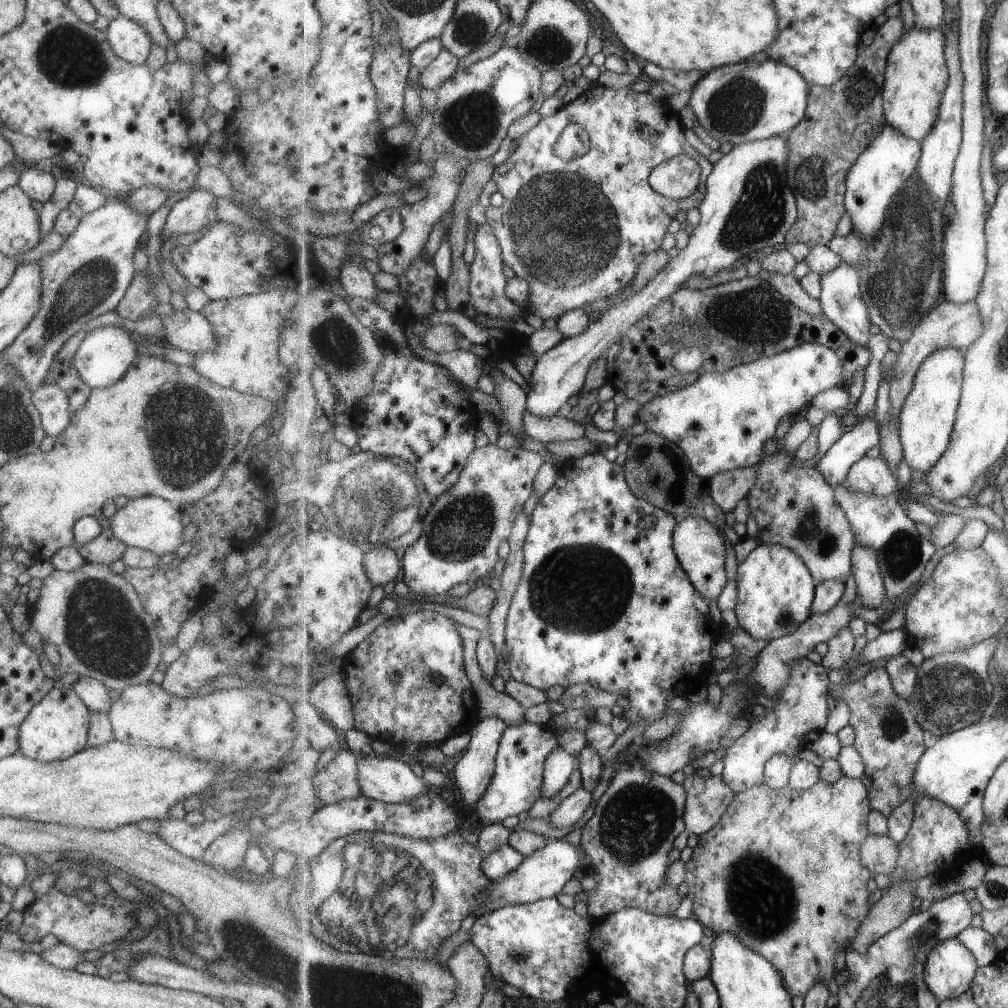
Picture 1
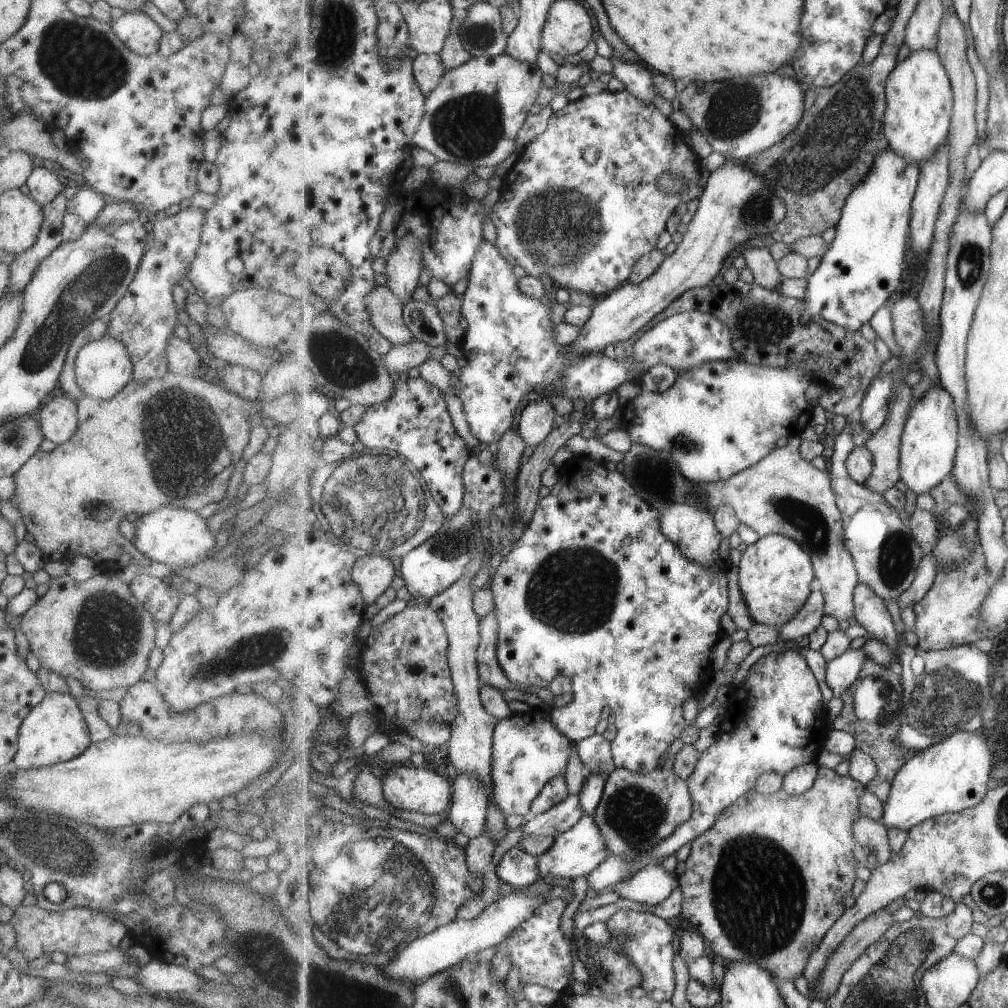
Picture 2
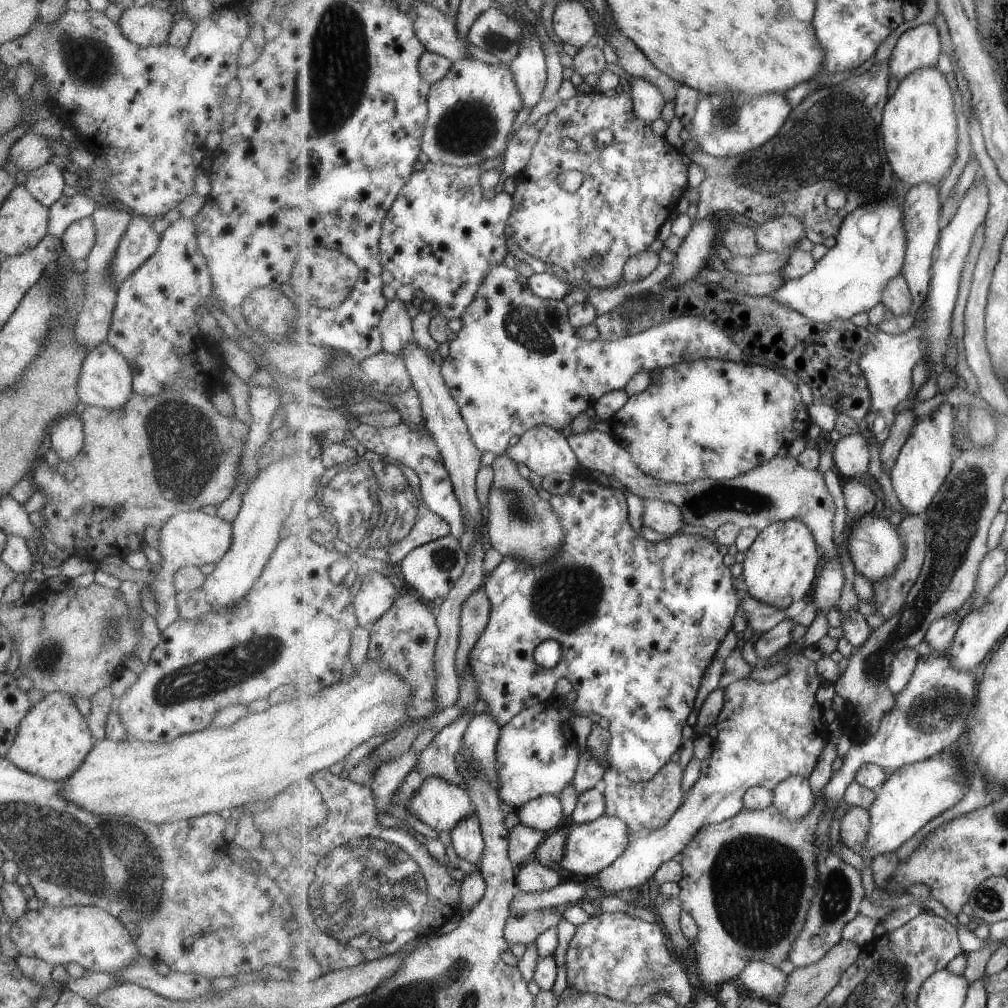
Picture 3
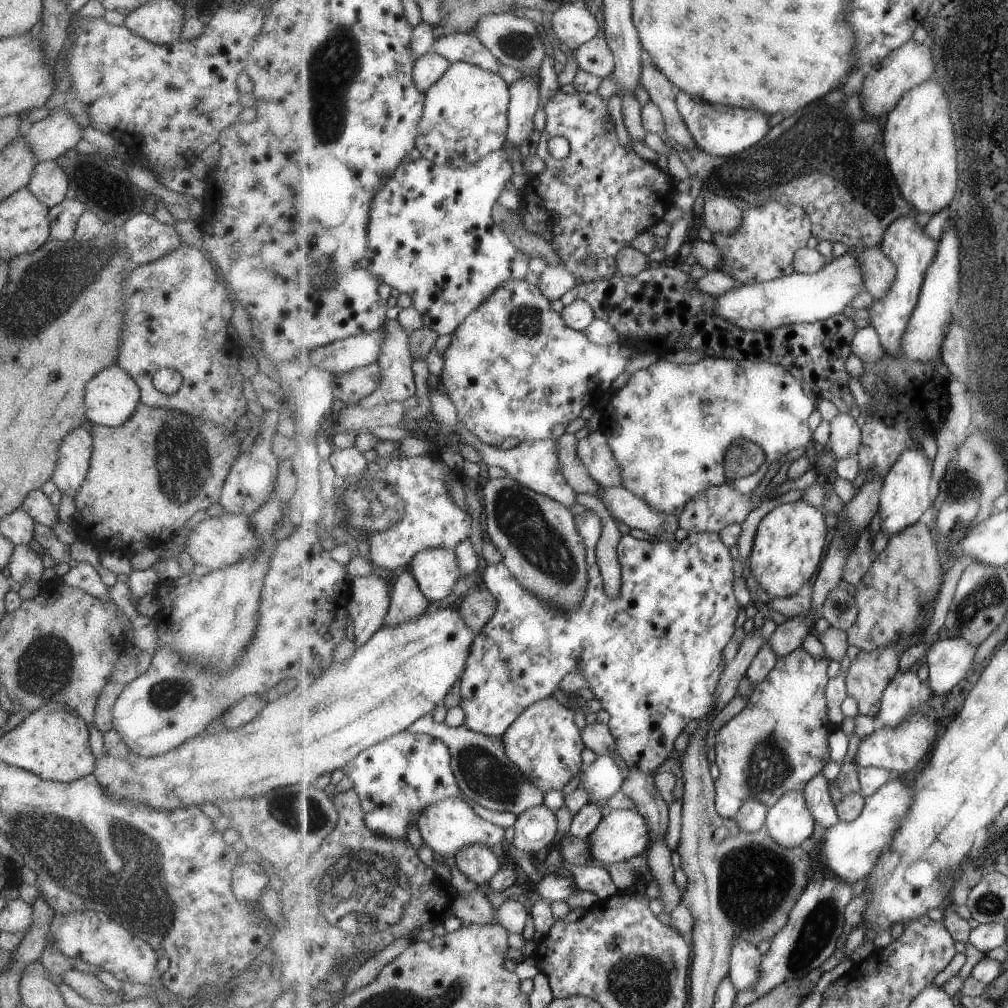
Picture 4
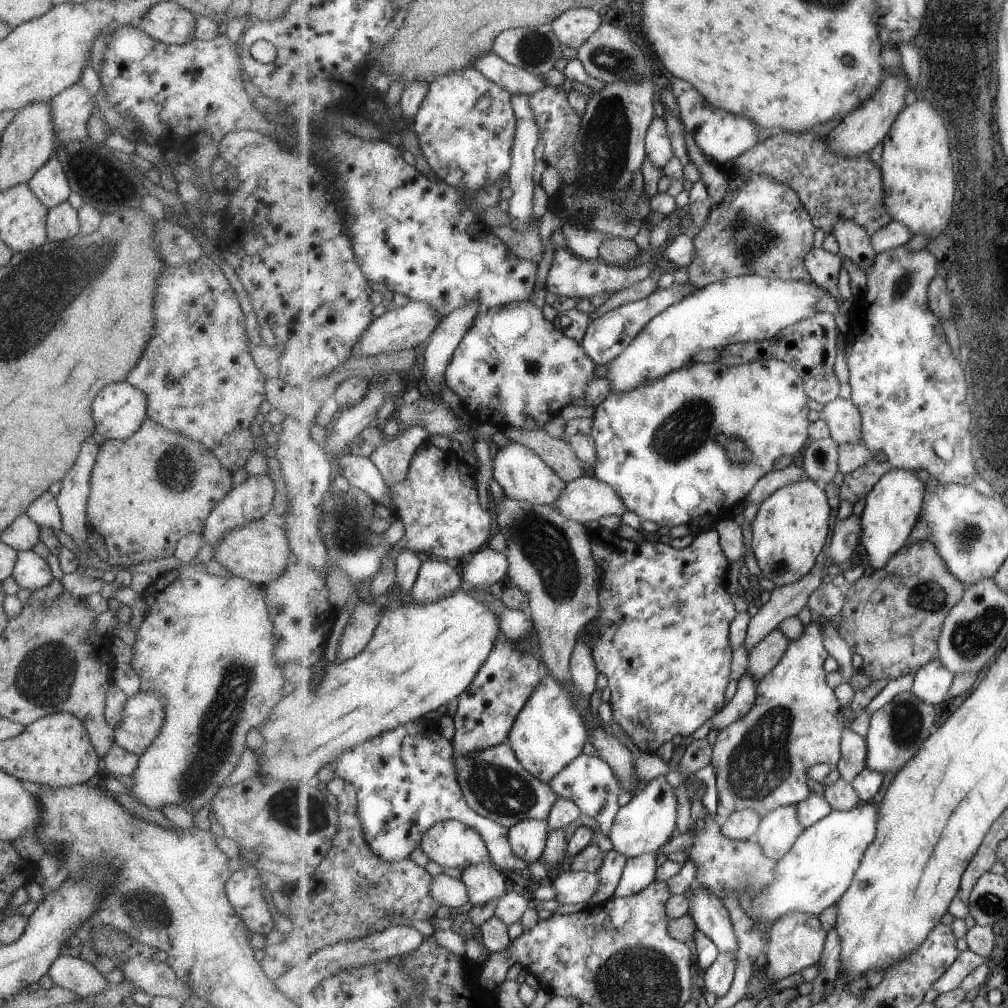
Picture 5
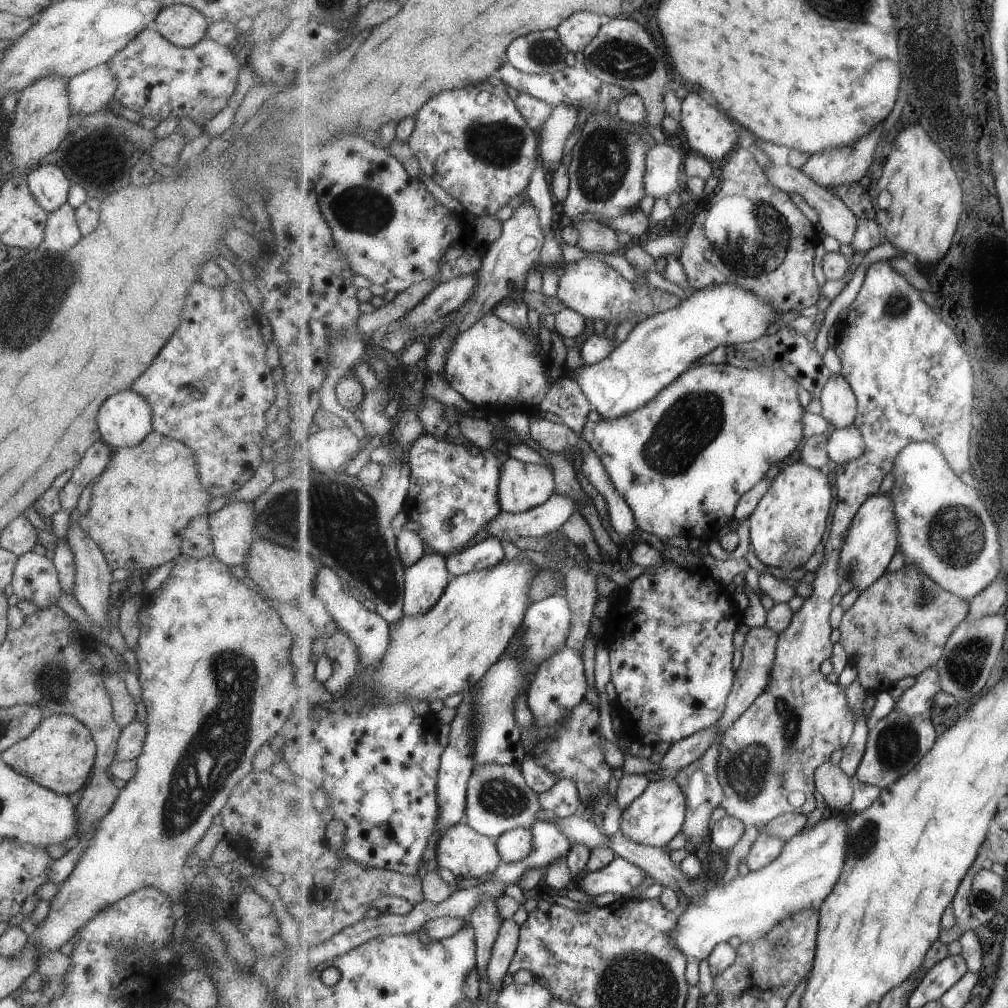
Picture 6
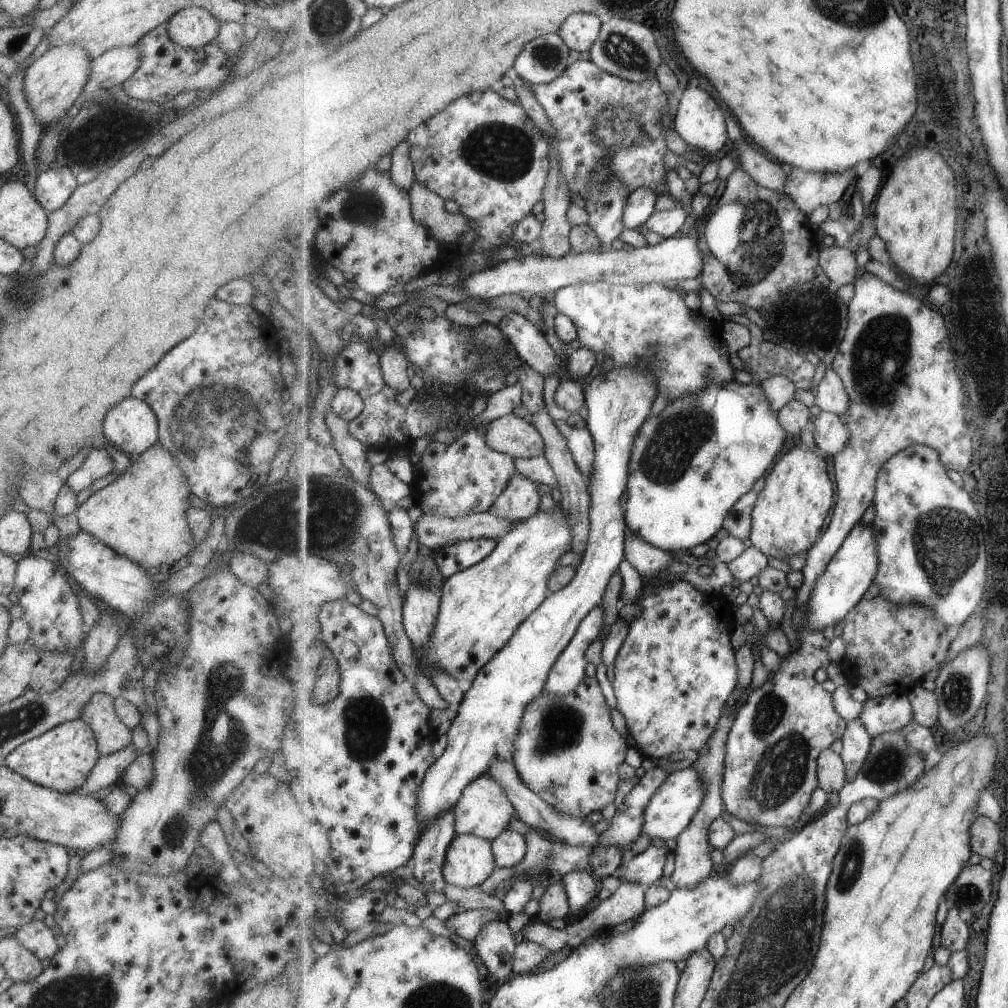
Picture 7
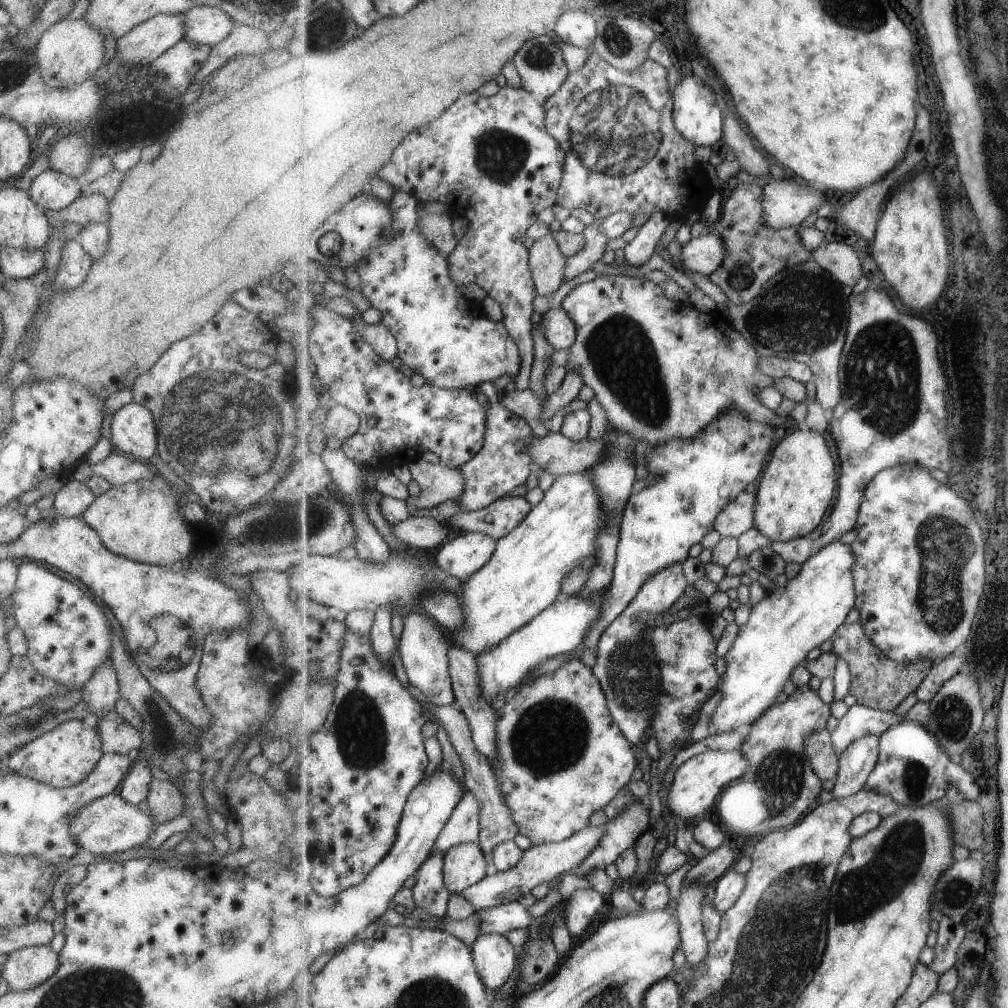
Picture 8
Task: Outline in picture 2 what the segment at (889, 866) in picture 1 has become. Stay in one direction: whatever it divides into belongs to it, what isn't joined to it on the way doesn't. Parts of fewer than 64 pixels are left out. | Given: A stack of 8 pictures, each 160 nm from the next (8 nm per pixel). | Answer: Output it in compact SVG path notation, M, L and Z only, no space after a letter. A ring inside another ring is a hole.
M862 816L854 833L856 834L854 855L858 862L871 872L893 858L894 852L885 824Z

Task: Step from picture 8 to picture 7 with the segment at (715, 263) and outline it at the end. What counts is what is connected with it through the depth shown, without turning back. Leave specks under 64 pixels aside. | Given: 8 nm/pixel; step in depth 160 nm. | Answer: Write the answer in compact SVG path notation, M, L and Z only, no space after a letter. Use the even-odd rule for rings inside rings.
M677 234L674 237L663 239L662 242L656 245L647 245L646 247L637 247L633 250L609 249L608 251L587 251L578 253L573 250L566 255L560 257L544 257L543 255L529 255L528 257L515 258L513 260L503 261L496 267L489 267L480 270L478 273L473 273L468 276L460 287L467 295L473 298L489 300L493 296L501 296L501 294L518 294L529 296L532 294L543 294L545 292L555 293L559 289L577 283L590 283L595 281L609 281L616 285L630 285L633 283L658 282L664 283L667 280L683 280L684 278L696 278L700 276L703 270L703 254L699 250L699 239L692 234L682 235Z

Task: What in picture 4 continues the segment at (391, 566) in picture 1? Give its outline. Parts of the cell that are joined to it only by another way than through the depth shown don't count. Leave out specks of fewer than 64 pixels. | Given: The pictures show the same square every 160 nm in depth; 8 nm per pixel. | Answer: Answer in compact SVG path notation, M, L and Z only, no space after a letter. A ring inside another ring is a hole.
M375 575L352 578L350 616L355 630L355 646L362 647L384 626L392 603L387 578Z

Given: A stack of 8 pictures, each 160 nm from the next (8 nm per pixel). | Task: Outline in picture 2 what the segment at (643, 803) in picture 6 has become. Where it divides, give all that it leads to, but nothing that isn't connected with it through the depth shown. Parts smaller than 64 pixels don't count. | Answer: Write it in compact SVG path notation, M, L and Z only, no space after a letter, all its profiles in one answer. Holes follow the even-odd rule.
M585 814L572 829L556 837L553 846L538 858L540 878L545 878L548 875L569 878L572 881L579 876L586 877L609 855L611 854L608 851L606 839L600 826L595 822L593 814Z

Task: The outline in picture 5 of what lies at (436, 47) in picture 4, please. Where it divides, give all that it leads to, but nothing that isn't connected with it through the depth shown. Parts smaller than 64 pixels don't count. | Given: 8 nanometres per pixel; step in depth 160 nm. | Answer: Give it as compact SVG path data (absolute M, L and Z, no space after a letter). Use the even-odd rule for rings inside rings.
M489 52L473 62L473 68L477 68L495 84L499 84L512 95L521 93L532 95L541 90L546 84L543 75L536 75L525 69L513 66L499 58L495 52Z

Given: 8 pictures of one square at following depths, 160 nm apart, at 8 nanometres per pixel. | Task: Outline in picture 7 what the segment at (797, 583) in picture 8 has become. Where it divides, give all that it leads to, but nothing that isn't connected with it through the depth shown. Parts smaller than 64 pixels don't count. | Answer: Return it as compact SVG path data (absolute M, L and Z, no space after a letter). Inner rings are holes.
M859 521L838 553L831 559L826 573L823 574L815 585L810 600L810 609L806 614L806 627L810 629L823 629L827 626L836 626L843 621L846 614L850 613L861 601L869 586L878 576L880 565L878 540L873 523L869 525Z

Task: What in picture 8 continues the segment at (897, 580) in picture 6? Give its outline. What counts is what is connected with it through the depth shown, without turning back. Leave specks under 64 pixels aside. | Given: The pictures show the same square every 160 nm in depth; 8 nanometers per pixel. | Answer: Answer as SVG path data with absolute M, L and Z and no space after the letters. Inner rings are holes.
M858 621L843 623L832 638L833 652L850 664L850 693L857 702L882 711L893 711L909 694L915 693L935 666L932 660L900 663L886 655L867 636L866 628Z

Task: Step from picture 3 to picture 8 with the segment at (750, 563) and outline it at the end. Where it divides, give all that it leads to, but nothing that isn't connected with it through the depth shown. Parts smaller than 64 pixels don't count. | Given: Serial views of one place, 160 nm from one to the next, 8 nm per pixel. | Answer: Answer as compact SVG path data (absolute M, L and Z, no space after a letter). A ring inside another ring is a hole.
M800 427L783 438L763 470L757 492L755 528L774 542L789 542L811 534L825 518L840 476L829 444L820 432Z

